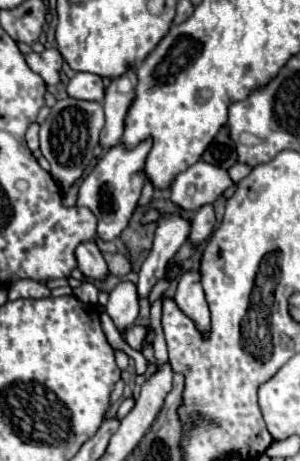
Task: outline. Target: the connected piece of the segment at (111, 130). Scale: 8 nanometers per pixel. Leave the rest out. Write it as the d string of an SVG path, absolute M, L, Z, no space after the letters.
M128 70L124 76L114 78L106 88L104 98L104 112L106 112L106 126L100 132L100 146L104 150L114 148L120 142L124 130L124 116L132 104L136 88L136 74Z

